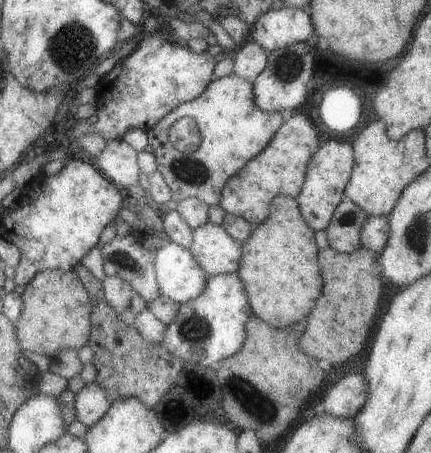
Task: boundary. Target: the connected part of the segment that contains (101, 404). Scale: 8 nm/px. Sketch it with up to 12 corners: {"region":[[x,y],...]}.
{"region":[[95,381],[75,394],[76,419],[89,429],[110,408]]}

